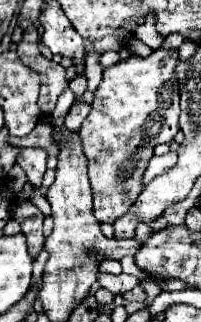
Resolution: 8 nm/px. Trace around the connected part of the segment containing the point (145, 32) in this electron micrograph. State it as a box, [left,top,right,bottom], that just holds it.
[133,23,163,49]

